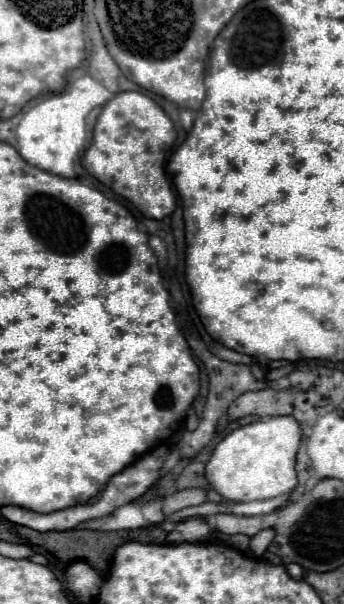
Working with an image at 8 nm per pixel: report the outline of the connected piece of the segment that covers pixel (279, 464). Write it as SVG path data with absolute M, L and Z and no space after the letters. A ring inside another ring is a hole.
M292 416L262 418L230 432L222 442L216 444L208 464L206 480L210 486L230 502L252 502L268 500L280 494L292 492L296 486L296 452L300 446L300 426Z

